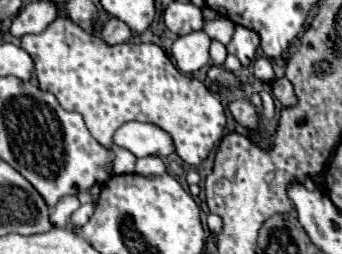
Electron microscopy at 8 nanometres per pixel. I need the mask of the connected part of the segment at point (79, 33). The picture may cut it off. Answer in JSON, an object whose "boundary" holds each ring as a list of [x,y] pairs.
{"boundary":[[[62,16],[44,32],[20,40],[36,64],[40,88],[50,90],[64,110],[80,112],[90,134],[104,146],[112,146],[112,136],[124,122],[152,122],[172,136],[176,154],[186,164],[198,166],[222,138],[226,114],[220,100],[200,80],[180,74],[156,44],[110,46]]]}

